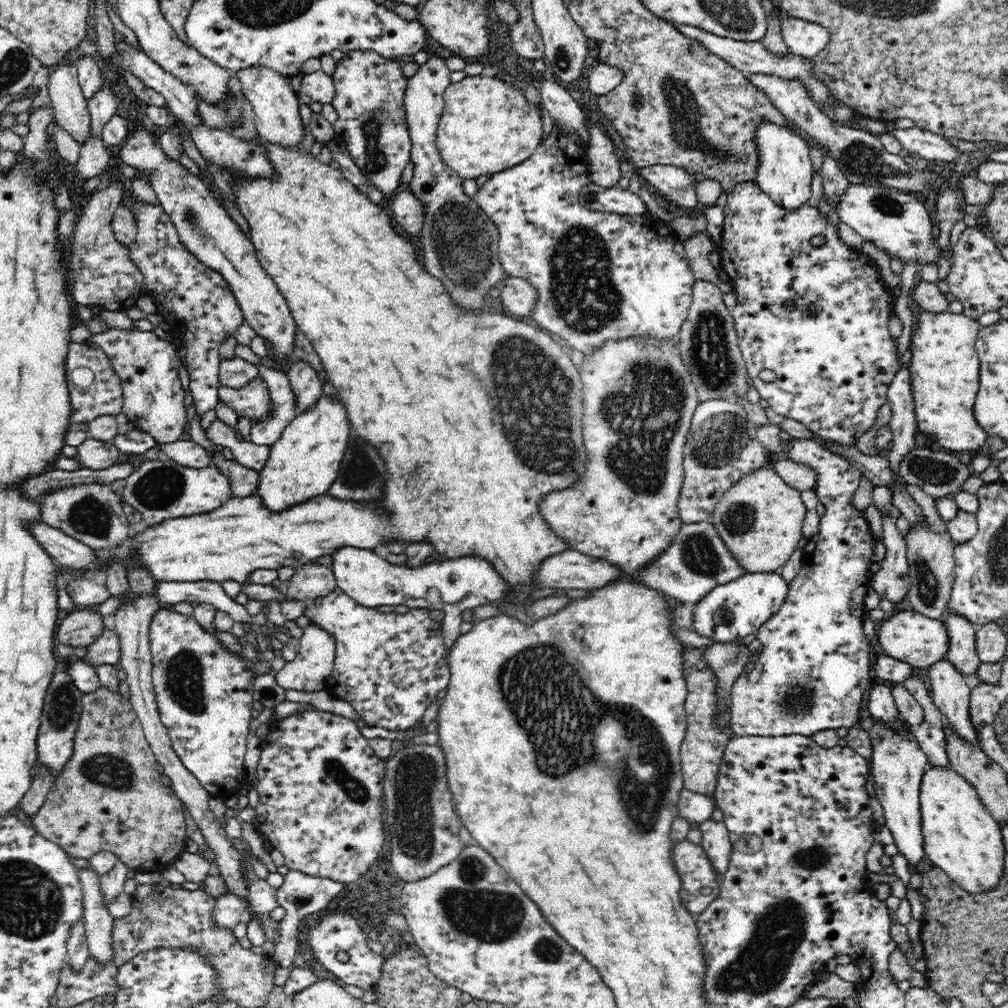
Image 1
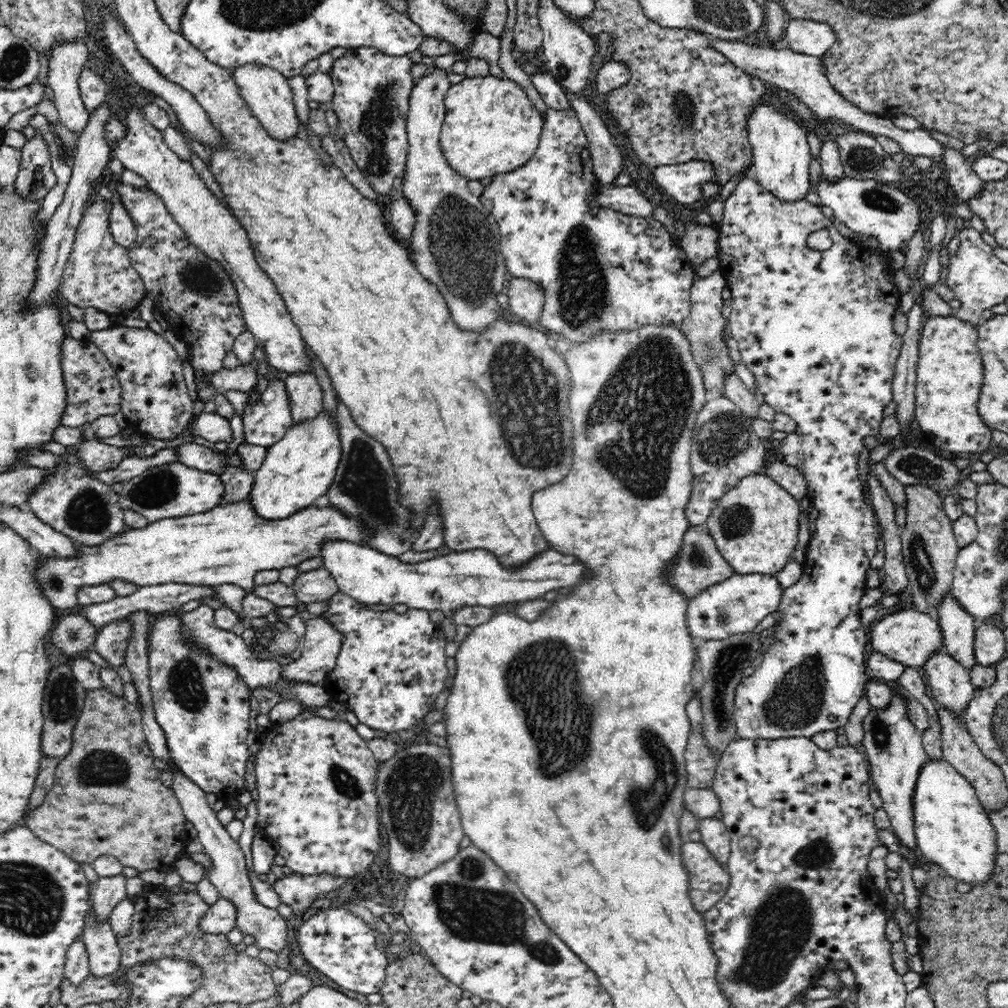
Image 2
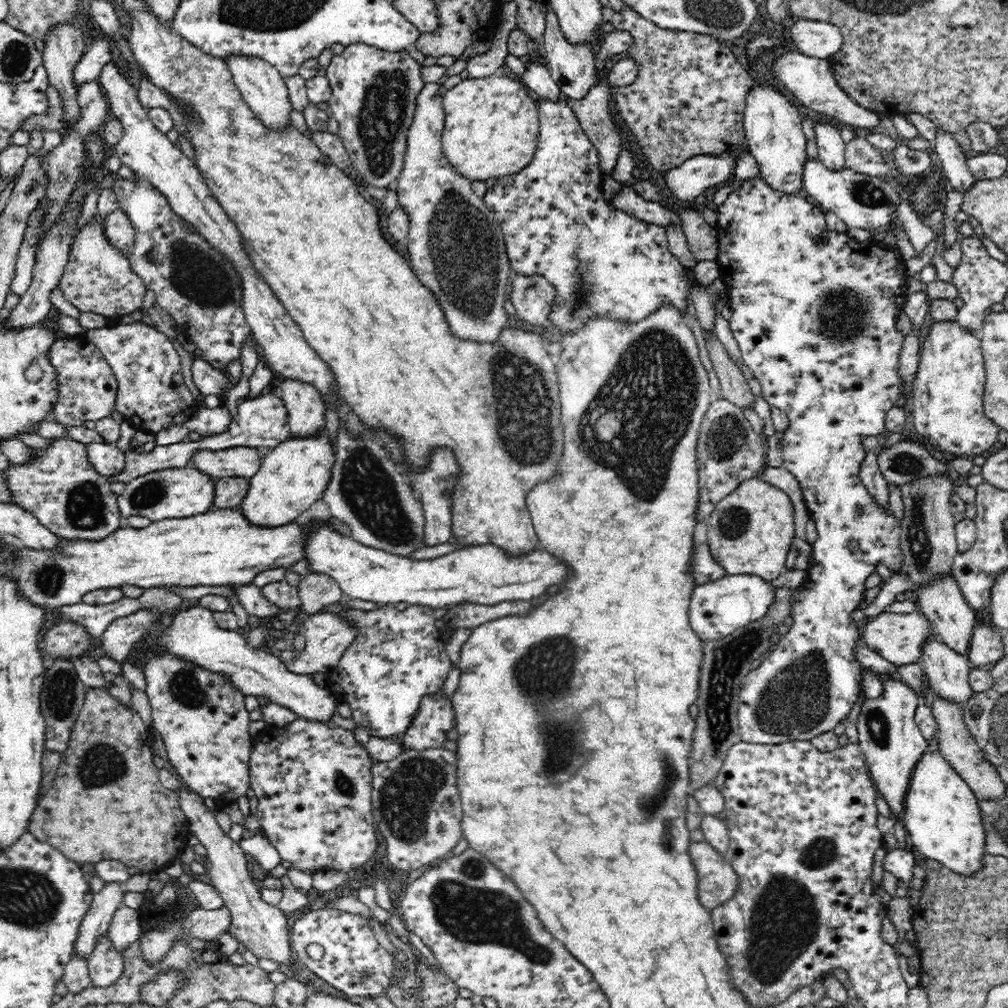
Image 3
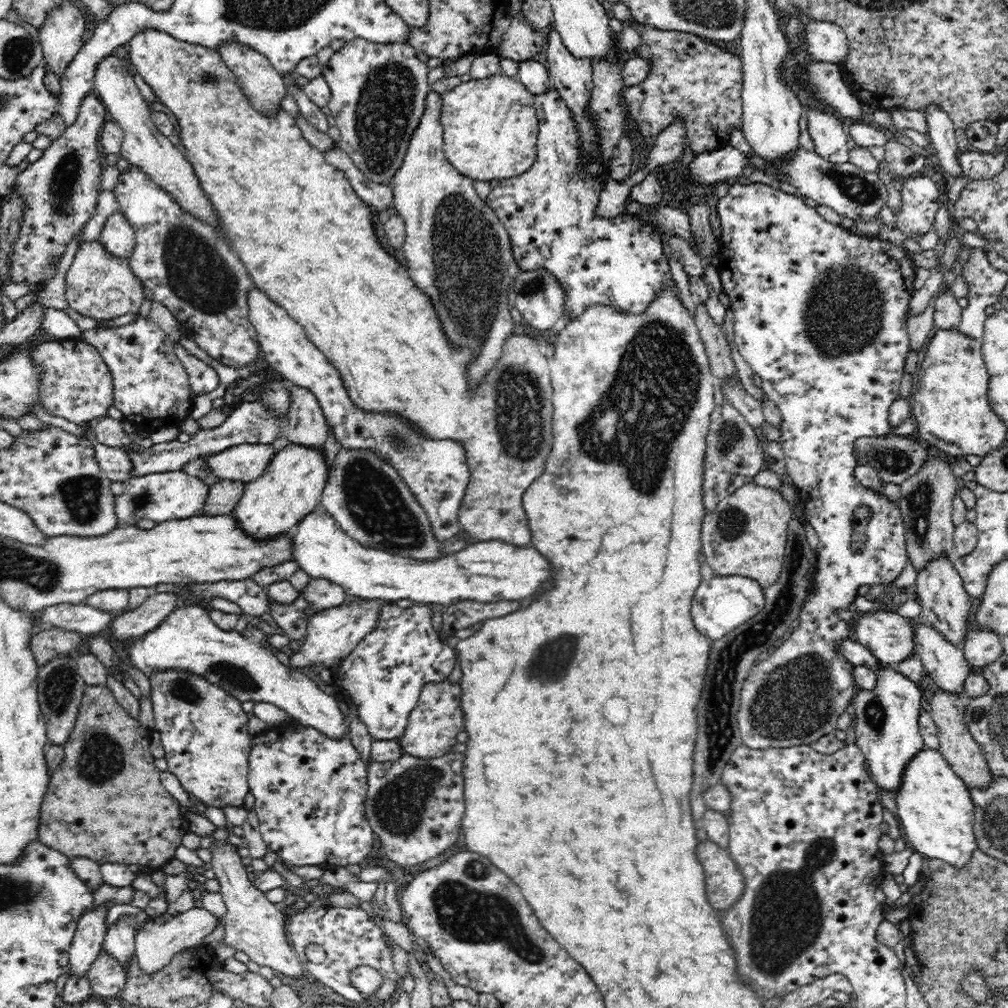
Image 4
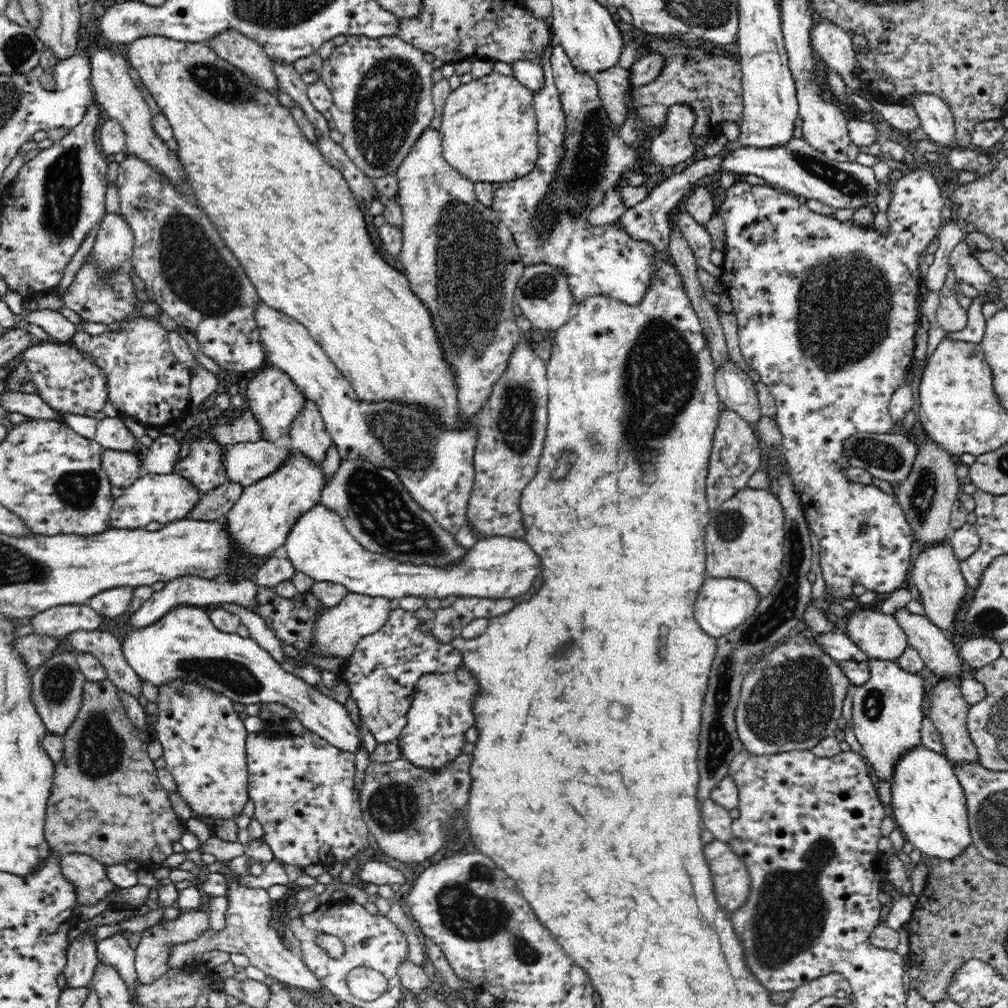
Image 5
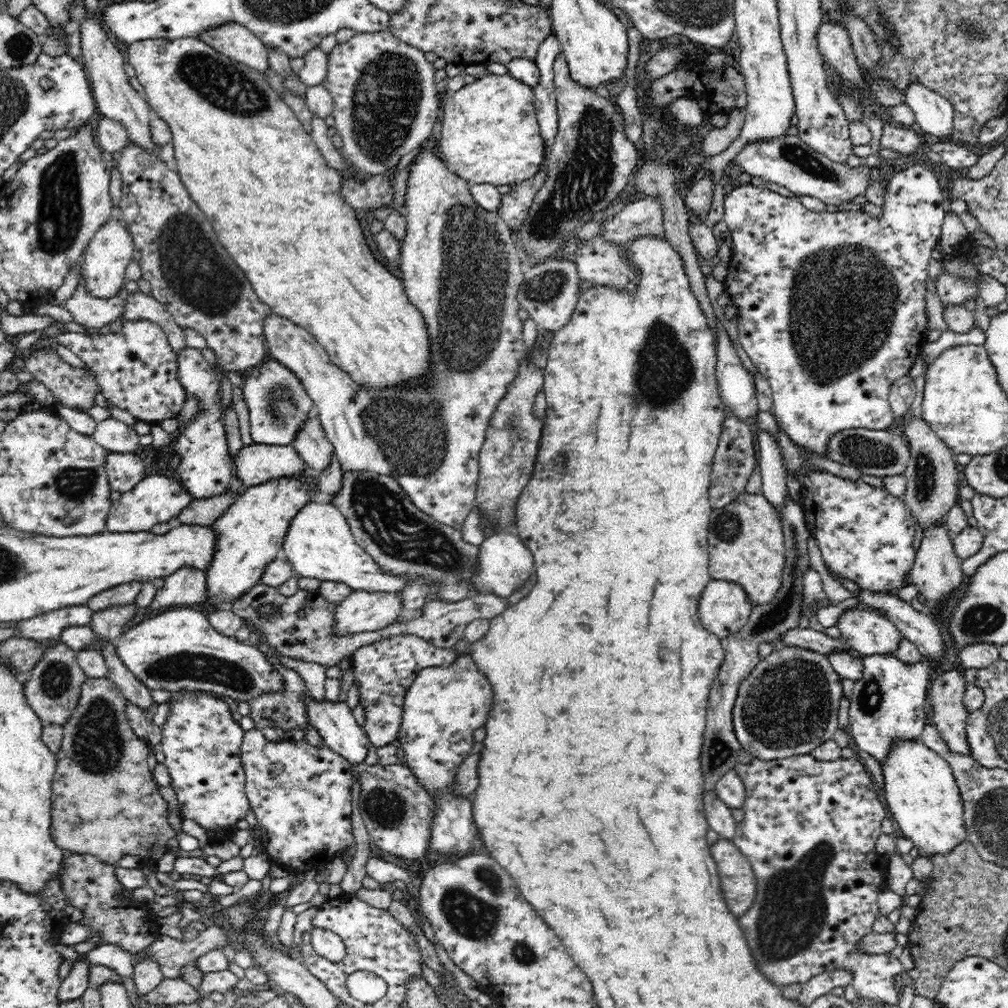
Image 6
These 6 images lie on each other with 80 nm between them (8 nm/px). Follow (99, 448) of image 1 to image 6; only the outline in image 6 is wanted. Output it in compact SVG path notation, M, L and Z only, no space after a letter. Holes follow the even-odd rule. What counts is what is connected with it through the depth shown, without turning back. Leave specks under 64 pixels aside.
M109 452L106 456L106 471L111 490L120 493L134 490L146 478L145 464L135 453Z

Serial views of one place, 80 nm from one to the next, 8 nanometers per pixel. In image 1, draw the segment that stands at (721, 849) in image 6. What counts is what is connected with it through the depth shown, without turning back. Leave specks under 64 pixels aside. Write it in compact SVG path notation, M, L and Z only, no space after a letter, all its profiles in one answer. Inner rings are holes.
M687 838L676 842L673 861L681 876L681 899L686 908L697 916L718 898L722 874L716 872L702 845Z

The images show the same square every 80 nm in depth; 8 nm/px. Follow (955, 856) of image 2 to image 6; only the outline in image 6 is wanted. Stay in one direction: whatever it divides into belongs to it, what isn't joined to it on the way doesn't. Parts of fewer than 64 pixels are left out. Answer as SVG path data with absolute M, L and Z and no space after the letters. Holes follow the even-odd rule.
M898 738L890 744L888 756L880 765L884 781L884 798L895 831L912 840L921 853L930 856L946 854L956 844L966 841L964 807L948 761L928 748L921 739Z

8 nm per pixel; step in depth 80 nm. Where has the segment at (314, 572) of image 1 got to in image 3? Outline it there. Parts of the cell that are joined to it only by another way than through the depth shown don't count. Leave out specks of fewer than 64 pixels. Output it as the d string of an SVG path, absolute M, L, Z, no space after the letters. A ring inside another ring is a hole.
M309 573L303 578L298 584L297 593L301 608L308 612L307 615L322 611L326 606L345 598L340 586L330 576Z

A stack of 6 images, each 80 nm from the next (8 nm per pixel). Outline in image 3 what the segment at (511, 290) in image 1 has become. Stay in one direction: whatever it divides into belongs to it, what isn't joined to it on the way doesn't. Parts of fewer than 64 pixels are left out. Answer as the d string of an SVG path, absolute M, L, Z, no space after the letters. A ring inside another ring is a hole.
M517 274L512 280L510 302L521 320L534 326L551 328L551 315L557 299L556 289L541 274Z

